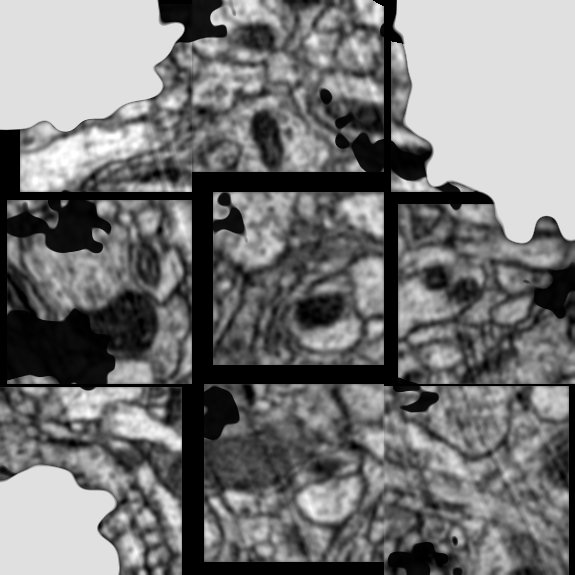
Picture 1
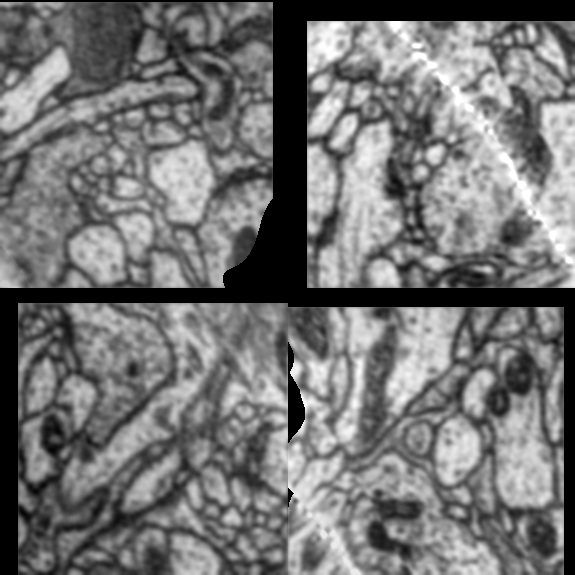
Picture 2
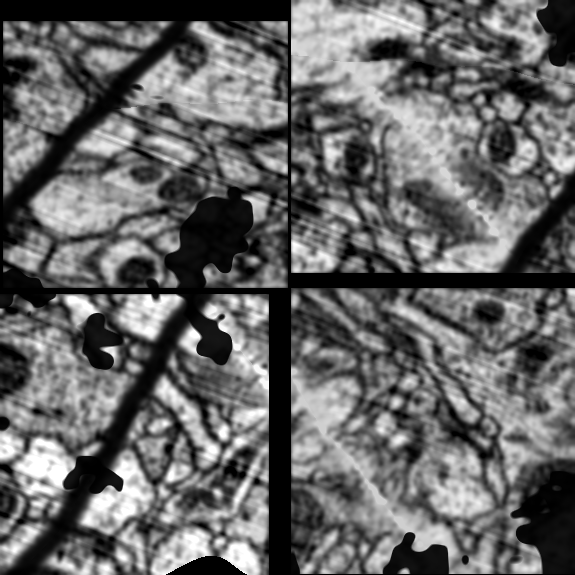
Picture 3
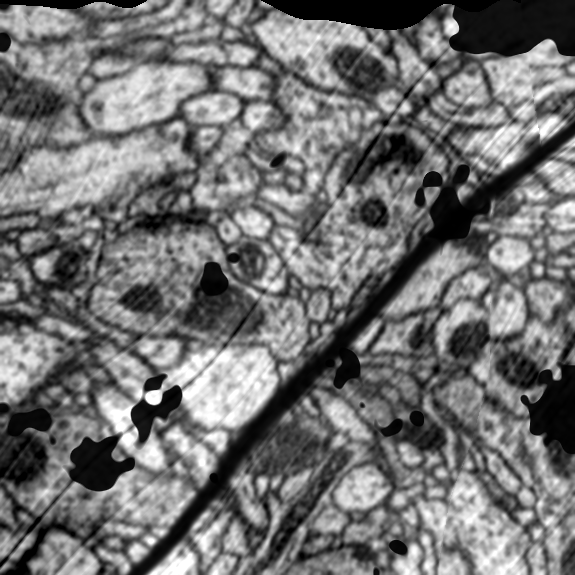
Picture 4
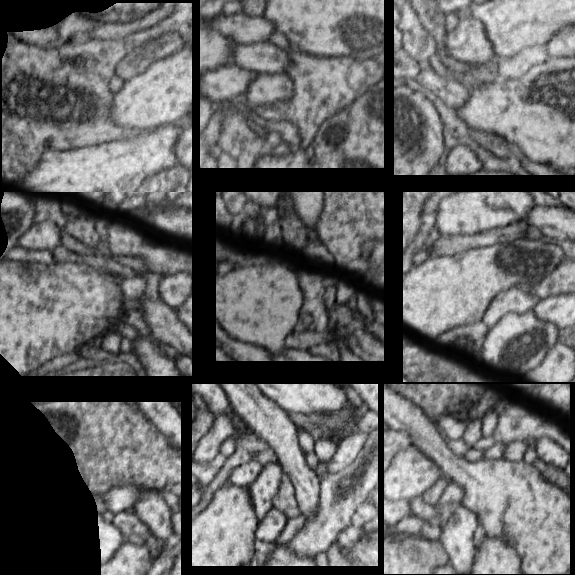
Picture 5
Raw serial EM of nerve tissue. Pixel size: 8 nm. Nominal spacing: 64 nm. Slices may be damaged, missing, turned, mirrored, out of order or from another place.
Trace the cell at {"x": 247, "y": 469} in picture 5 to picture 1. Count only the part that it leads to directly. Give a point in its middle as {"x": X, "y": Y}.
{"x": 146, "y": 521}

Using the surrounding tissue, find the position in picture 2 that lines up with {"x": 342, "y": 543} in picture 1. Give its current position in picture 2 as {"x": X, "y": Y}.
{"x": 239, "y": 554}

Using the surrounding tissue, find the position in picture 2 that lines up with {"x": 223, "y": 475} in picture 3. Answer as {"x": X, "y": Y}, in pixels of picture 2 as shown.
{"x": 199, "y": 75}

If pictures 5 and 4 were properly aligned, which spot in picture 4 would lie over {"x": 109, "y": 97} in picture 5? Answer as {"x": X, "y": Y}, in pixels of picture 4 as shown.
{"x": 90, "y": 93}

